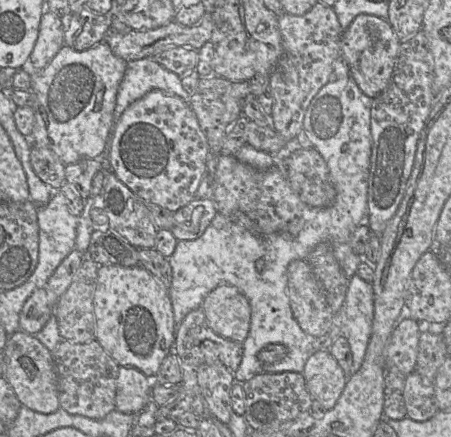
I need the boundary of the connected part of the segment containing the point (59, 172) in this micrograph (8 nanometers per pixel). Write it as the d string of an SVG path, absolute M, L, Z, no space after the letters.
M31 141L30 162L36 175L52 190L58 190L66 181L65 166L58 156L49 148L33 145Z

